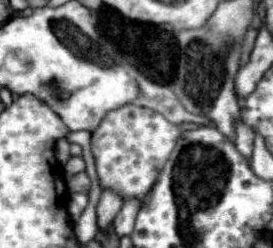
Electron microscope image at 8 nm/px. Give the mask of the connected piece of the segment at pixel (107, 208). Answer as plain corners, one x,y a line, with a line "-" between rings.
107,188
101,192
101,200
99,200
99,206
97,206
97,224
103,232
113,222
113,218
121,210
121,206
123,206
123,198
117,192
111,192

